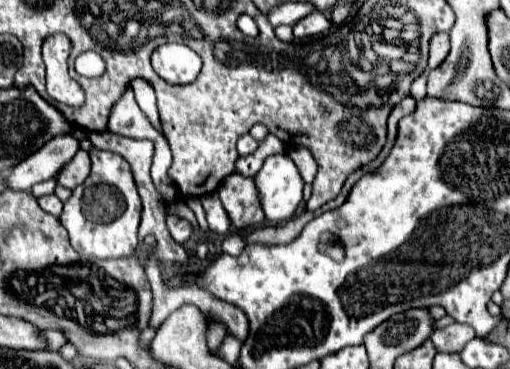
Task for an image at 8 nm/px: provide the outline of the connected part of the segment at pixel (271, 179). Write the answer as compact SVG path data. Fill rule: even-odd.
M269 156L253 180L269 222L289 220L295 214L303 198L303 180L289 156Z

